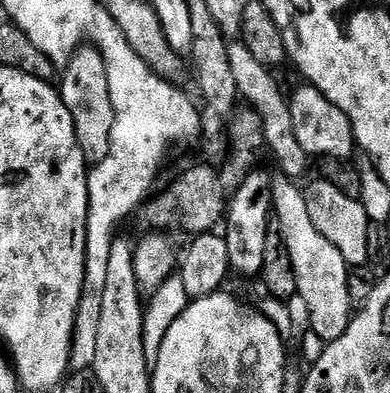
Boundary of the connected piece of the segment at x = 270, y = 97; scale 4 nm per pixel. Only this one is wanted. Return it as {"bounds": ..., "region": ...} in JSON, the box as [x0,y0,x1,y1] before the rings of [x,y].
{"bounds":[228,40,309,180],"region":[[[242,40],[232,41],[228,52],[230,67],[233,68],[234,79],[237,80],[239,98],[261,116],[267,150],[270,157],[272,154],[276,164],[279,165],[278,173],[284,178],[299,180],[299,177],[307,170],[309,156],[298,143],[297,132],[293,132],[293,112],[288,95],[286,93],[283,95],[278,80],[271,75],[274,73],[268,66],[261,64],[261,60],[254,58],[253,52],[249,52],[249,48]]]}

